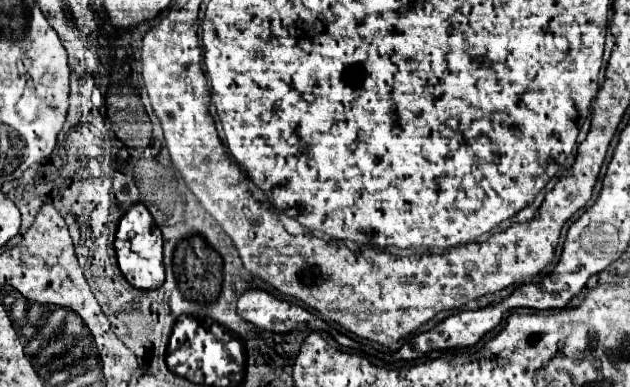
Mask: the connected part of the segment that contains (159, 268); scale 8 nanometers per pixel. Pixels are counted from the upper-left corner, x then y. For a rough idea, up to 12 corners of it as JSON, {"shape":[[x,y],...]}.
{"shape":[[144,204],[116,230],[126,280],[140,290],[164,282],[162,232]]}

